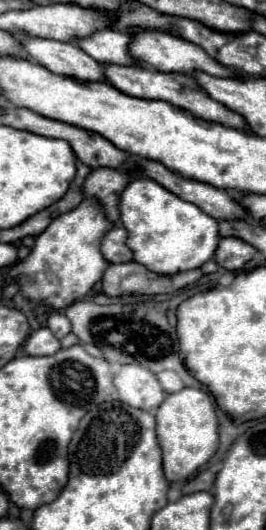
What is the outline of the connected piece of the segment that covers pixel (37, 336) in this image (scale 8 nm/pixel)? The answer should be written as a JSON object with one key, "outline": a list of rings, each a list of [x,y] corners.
{"outline":[[[41,328],[27,338],[23,350],[29,356],[49,356],[49,354],[55,354],[61,350],[61,340],[55,338],[49,328]]]}

